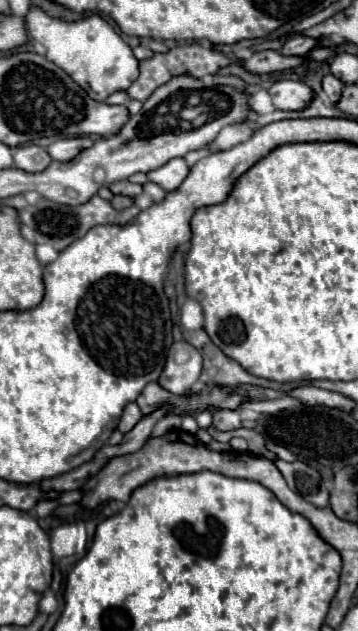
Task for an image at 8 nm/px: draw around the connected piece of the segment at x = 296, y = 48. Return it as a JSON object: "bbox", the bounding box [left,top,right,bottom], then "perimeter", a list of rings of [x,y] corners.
{"bbox":[280,36,318,56],"perimeter":[[[294,36],[294,38],[288,38],[286,40],[286,44],[282,46],[282,50],[280,50],[280,54],[284,54],[284,56],[290,56],[290,54],[304,54],[304,52],[308,52],[310,48],[314,48],[318,44],[318,40],[316,38],[308,38],[308,36]]]}

